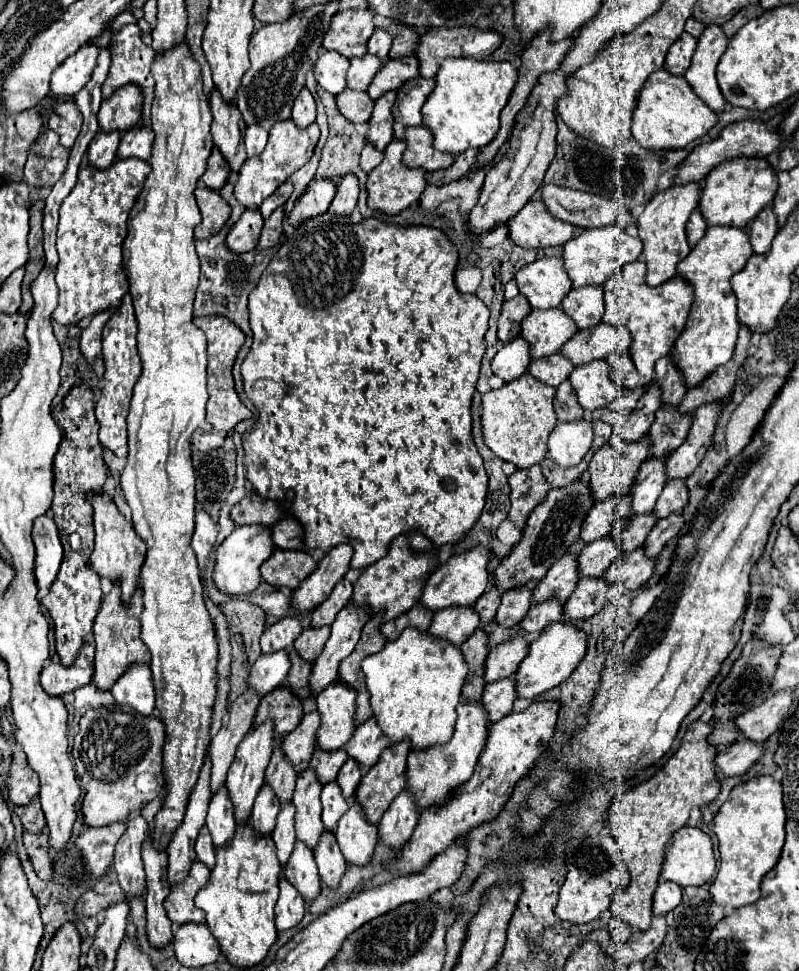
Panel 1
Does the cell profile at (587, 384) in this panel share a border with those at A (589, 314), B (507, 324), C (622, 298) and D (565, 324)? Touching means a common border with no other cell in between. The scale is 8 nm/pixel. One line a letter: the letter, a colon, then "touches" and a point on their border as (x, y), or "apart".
A: apart
B: apart
C: touches (614, 379)
D: apart

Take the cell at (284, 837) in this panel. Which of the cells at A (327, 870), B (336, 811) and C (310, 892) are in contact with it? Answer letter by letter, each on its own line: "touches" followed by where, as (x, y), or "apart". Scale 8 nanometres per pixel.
A: apart
B: apart
C: touches (290, 855)

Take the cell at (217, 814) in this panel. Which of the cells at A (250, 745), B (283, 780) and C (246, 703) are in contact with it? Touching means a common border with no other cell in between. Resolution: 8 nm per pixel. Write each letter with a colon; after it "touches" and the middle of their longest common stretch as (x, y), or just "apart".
A: touches (231, 804)
B: apart
C: touches (218, 790)

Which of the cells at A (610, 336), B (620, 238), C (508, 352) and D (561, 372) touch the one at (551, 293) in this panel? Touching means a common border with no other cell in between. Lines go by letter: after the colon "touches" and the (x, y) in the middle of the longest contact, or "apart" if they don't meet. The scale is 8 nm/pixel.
A: apart
B: touches (566, 271)
C: apart
D: apart

